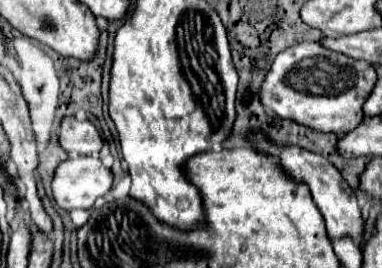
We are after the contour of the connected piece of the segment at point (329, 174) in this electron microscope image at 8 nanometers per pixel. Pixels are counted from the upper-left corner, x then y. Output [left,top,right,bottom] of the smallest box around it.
[249,132,365,246]

